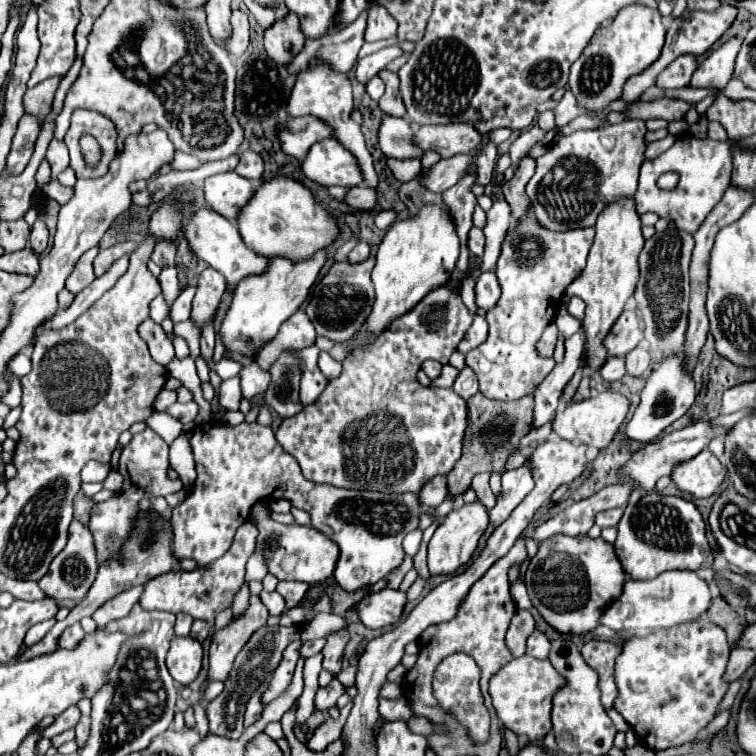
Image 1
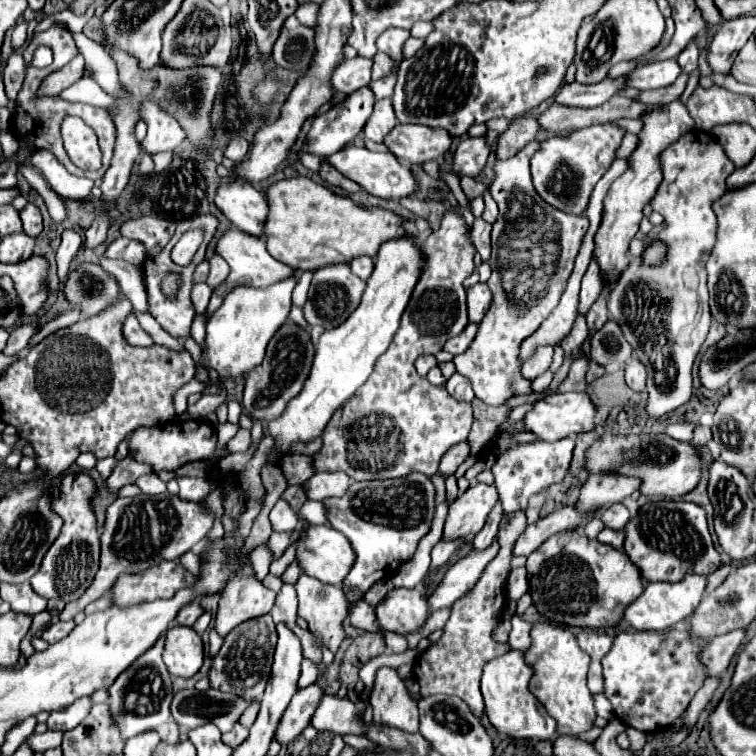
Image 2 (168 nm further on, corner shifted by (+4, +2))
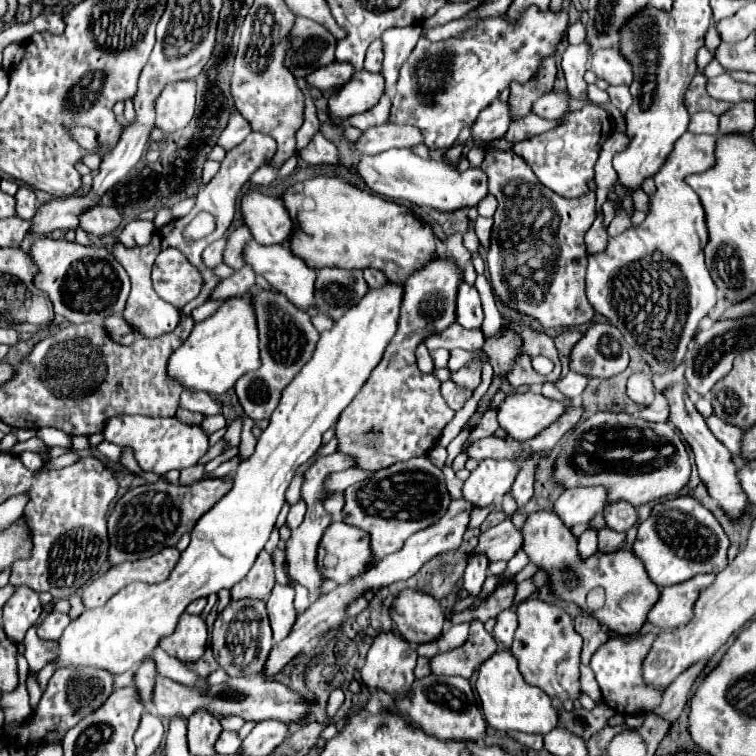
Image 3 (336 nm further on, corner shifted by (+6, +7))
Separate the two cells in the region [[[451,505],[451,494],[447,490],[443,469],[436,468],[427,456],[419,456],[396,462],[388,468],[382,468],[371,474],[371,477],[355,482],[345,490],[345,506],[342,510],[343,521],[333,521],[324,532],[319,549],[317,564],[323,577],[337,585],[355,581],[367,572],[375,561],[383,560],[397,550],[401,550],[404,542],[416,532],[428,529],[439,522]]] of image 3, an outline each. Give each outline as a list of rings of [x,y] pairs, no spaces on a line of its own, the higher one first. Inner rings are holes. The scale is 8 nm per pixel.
[[[427,455],[396,462],[350,485],[345,490],[342,517],[346,524],[369,532],[374,559],[379,561],[401,550],[404,542],[416,532],[439,522],[449,505],[451,494],[447,490],[443,469],[436,468]]]
[[[333,521],[333,524],[324,532],[319,549],[317,550],[317,564],[323,577],[328,578],[328,582],[337,585],[347,584],[347,582],[355,581],[361,574],[367,572],[375,563],[375,559],[371,547],[371,536],[369,532],[363,528],[346,524],[344,521]]]

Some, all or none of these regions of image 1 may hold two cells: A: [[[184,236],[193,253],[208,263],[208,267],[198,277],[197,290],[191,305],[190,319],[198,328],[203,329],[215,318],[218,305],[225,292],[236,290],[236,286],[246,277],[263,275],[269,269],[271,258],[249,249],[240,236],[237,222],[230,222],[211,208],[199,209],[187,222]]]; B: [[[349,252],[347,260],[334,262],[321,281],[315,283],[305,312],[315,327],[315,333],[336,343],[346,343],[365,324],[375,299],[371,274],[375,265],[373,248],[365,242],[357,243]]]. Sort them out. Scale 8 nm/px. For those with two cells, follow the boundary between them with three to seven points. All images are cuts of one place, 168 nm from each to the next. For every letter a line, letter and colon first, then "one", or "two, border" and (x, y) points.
A: two, border (208, 266), (215, 268), (225, 278), (225, 289), (227, 291)
B: two, border (372, 251), (368, 257), (358, 262), (352, 263), (347, 259)

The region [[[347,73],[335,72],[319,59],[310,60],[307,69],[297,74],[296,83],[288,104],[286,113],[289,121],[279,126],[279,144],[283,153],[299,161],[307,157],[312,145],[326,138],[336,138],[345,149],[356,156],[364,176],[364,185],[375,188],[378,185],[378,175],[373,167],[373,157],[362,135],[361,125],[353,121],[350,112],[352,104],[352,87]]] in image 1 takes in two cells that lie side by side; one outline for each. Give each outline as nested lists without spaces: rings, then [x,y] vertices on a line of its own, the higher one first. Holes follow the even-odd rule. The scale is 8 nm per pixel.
[[[319,59],[310,60],[307,69],[297,74],[296,83],[292,92],[290,92],[288,104],[286,104],[286,113],[289,118],[314,116],[328,123],[333,129],[334,138],[356,156],[364,176],[364,185],[375,188],[378,185],[378,175],[373,167],[372,154],[366,148],[361,125],[350,117],[350,112],[354,109],[350,83],[347,73],[335,72],[334,69],[329,68]]]
[[[314,116],[289,118],[279,126],[279,144],[283,153],[300,162],[307,157],[312,145],[326,138],[334,138],[333,129]]]

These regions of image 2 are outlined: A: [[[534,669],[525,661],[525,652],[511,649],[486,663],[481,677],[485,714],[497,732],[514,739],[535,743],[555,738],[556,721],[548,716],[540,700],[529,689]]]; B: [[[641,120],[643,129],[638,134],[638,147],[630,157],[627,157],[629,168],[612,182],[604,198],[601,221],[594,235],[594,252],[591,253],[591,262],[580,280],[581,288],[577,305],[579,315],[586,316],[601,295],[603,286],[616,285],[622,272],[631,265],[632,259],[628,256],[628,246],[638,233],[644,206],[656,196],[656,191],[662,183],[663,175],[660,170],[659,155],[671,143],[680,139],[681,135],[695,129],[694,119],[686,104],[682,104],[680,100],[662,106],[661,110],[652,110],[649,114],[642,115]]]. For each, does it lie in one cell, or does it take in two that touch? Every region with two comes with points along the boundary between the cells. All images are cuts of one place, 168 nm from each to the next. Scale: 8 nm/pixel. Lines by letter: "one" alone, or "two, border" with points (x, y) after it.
A: one
B: two, border (591, 259), (593, 258), (597, 263), (599, 276), (604, 284)

